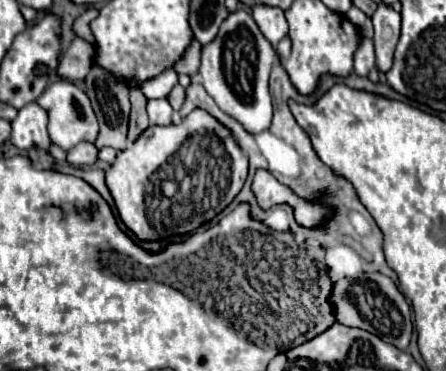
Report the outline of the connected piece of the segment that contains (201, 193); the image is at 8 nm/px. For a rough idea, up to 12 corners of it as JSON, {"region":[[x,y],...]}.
{"region":[[207,111],[153,125],[107,169],[139,239],[195,231],[249,159]]}

